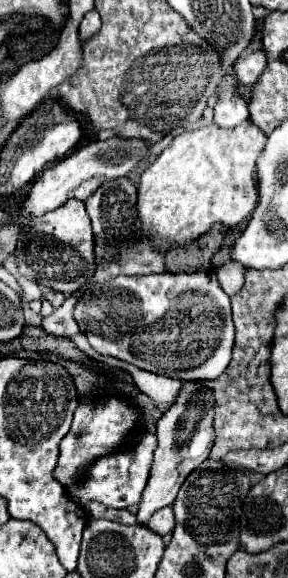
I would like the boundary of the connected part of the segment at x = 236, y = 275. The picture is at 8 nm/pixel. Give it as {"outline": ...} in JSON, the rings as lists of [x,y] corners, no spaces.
{"outline":[[[226,262],[224,266],[216,270],[216,276],[218,276],[218,284],[222,286],[222,290],[228,296],[234,296],[240,292],[244,284],[244,266],[240,262]]]}

